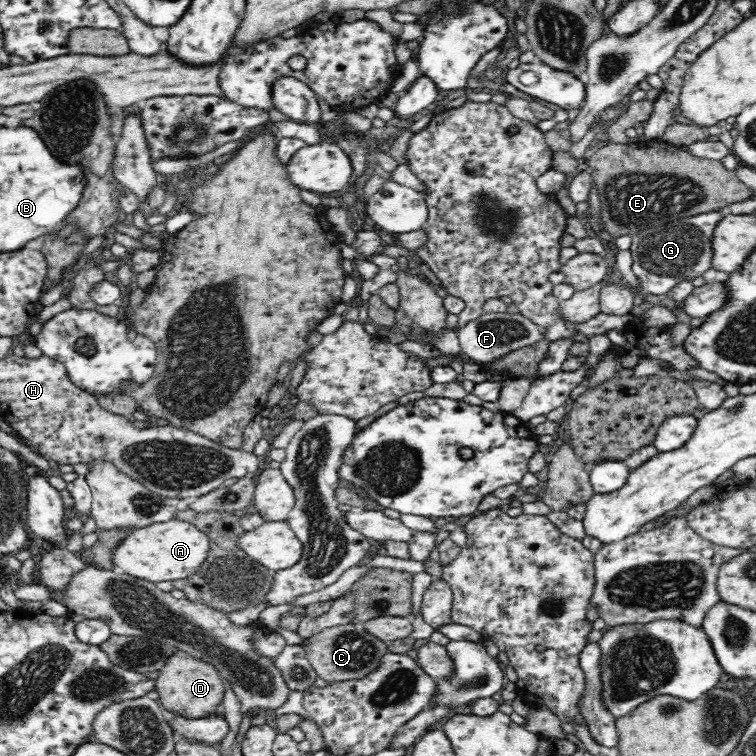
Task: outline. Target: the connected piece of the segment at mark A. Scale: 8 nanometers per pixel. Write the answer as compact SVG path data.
M167 520L133 528L111 554L114 569L153 583L180 580L194 574L209 551L209 538L182 520Z

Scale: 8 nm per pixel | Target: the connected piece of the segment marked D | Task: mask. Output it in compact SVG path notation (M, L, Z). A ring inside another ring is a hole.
M176 649L166 659L157 678L155 690L159 694L160 702L169 711L191 719L199 719L218 712L216 709L222 702L224 687L220 671L214 665L189 655L188 652Z

